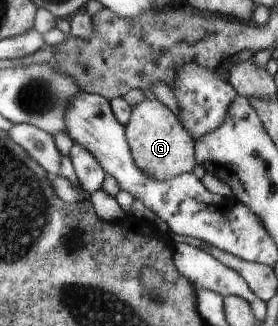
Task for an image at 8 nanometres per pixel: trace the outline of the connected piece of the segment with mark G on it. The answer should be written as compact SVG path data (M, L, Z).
M144 99L132 107L126 135L136 166L160 181L191 173L198 164L195 159L195 139L175 112L164 103Z

